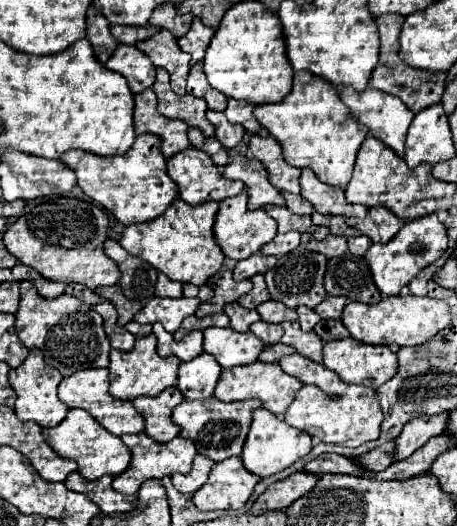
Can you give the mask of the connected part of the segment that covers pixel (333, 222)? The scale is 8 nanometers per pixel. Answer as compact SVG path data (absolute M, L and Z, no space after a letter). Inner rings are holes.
M329 216L329 218L327 218L327 228L329 228L329 232L331 232L333 236L345 236L345 238L349 238L349 236L359 236L359 232L357 232L355 228L351 228L351 226L345 224L343 216Z

